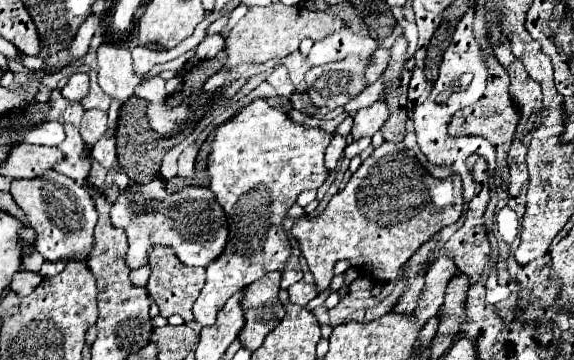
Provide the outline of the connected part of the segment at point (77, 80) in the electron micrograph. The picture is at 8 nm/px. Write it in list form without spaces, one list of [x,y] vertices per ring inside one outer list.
[[[75,73],[69,77],[69,83],[61,89],[61,95],[69,101],[81,101],[89,93],[89,75],[87,73]]]

